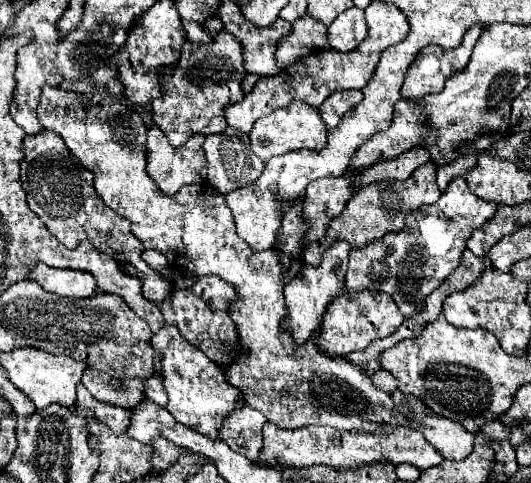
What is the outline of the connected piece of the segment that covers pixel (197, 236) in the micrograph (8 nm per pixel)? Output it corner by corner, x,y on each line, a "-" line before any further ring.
43,88
41,102
37,108
39,122
45,130
57,132
67,148
79,158
79,162
89,168
95,174
95,190
103,198
103,202
113,208
117,214
127,218
131,222
133,234
145,244
145,250
157,250
167,258
167,264
173,272
179,274
195,274
195,276
219,276
221,280
229,282
235,292
237,300
229,306
229,316
237,324
243,356
237,364
233,364
227,372
227,382
243,392
245,402
259,410
269,422
277,424
279,428
301,428
311,424
323,424
333,426
337,430
357,430
363,428
367,432
375,432
377,424
387,424
387,428
393,428
397,424
409,426
415,430
421,430
427,442
431,442
443,458
449,460
463,460
471,454
473,448
473,434
465,432
461,424
435,414
431,408
421,404
415,396
405,396
399,390
395,390
395,396
377,390
371,380
353,364
345,364
345,360
331,360
331,356
323,356
323,352
313,350
315,346
309,342
305,344
293,344
293,336
289,332
281,332
281,320
285,320
285,300
283,300
283,264
277,258
275,250
265,252
251,252
249,246
237,238
235,224
231,210
227,208
223,196
219,192
213,192
209,184
191,184
183,186
177,194
169,196
163,194
153,180
149,178
145,170
145,124
139,116
139,112
133,106
119,104
111,98
105,100
105,104
97,108
85,110
81,104
81,96
75,92
65,92
61,88

